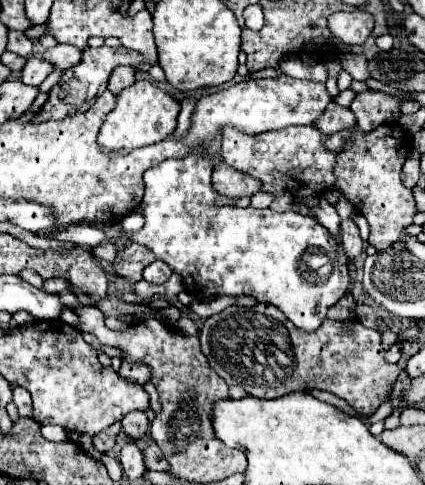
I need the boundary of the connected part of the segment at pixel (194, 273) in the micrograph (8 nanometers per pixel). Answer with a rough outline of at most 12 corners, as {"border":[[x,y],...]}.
{"border":[[212,157],[143,174],[132,241],[196,299],[316,331],[348,257],[310,215],[216,205]]}

